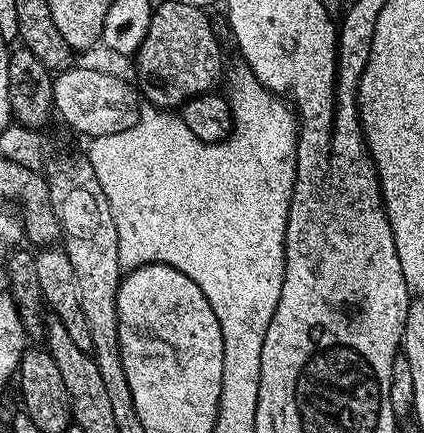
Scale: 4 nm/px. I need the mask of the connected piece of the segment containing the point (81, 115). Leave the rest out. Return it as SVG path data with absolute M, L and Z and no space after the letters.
M69 65L55 72L56 77L52 82L51 106L56 107L58 114L64 118L68 127L73 127L80 135L95 137L97 135L109 135L110 133L122 133L122 129L130 129L139 119L142 110L142 99L139 94L132 92L132 87L124 79L111 75L108 71L99 71L96 67L76 67Z

